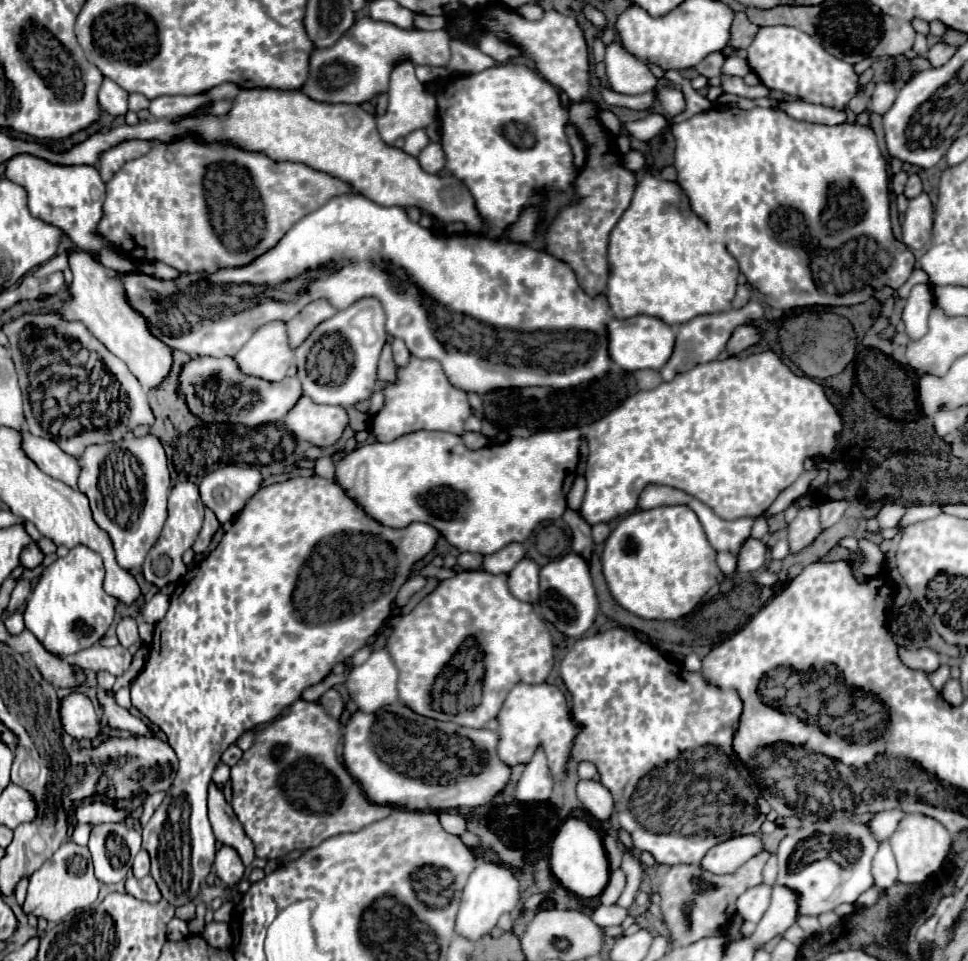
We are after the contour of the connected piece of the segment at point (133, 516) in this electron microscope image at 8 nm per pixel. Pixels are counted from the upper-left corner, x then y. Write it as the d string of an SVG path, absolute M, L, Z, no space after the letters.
M146 435L140 439L126 437L118 443L118 447L130 451L138 459L138 463L144 471L144 499L102 499L102 493L98 489L98 477L102 471L100 465L104 463L104 459L108 455L106 445L90 445L84 451L84 455L78 459L82 465L78 489L90 499L90 509L94 513L94 521L110 535L120 567L140 569L150 547L158 541L158 535L162 531L162 523L166 521L166 497L172 487L170 473L168 473L168 465L166 465L164 447L154 435Z

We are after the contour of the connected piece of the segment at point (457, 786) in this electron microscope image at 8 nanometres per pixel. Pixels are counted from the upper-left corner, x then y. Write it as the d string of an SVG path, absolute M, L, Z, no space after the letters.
M392 703L374 715L356 711L348 719L342 759L370 803L386 803L408 811L446 811L480 807L502 791L510 767L500 763L496 743L496 731L426 719L414 715L404 703Z

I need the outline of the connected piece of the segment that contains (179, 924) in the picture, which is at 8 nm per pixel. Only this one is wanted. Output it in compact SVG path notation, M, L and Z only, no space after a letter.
M172 919L168 923L168 939L170 941L180 941L184 937L188 937L190 931L188 931L188 923L182 921L182 919Z

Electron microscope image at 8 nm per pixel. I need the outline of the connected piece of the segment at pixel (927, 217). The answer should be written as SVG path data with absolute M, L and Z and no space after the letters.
M926 193L910 199L906 217L902 223L902 241L912 249L924 249L932 239L932 223L934 223L934 207Z

